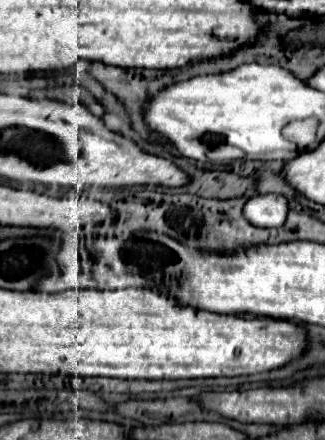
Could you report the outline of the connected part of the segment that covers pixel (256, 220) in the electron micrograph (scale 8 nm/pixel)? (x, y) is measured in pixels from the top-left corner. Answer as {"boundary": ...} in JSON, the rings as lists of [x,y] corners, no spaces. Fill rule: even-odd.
{"boundary":[[[259,194],[245,204],[245,216],[251,224],[261,228],[279,228],[285,224],[289,212],[287,198],[281,194]]]}

